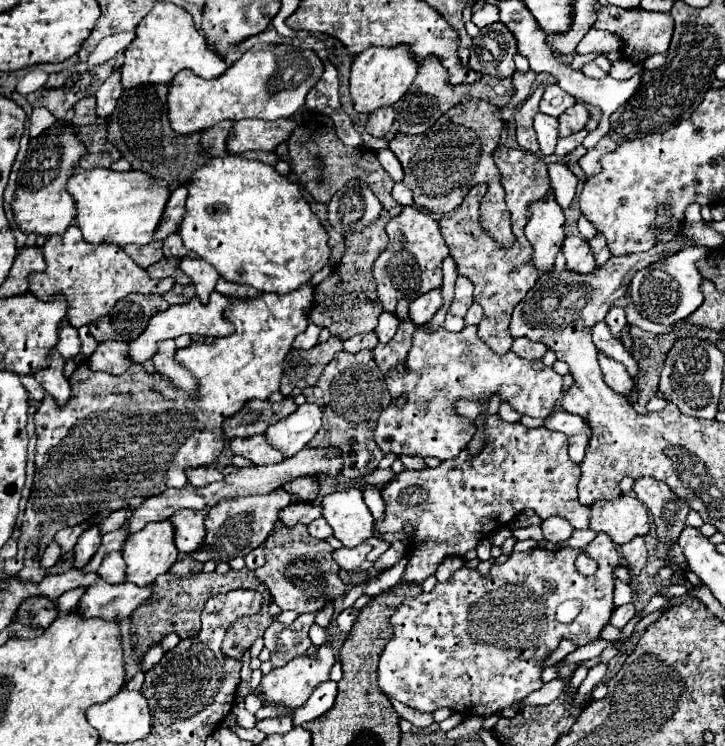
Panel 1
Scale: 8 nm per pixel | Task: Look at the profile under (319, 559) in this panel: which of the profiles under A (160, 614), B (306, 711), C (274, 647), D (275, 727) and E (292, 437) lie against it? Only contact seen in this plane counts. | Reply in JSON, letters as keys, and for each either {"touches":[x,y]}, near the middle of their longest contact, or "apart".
{"A":{"touches":[264,584]},"B":"apart","C":{"touches":[307,613]},"D":"apart","E":"apart"}

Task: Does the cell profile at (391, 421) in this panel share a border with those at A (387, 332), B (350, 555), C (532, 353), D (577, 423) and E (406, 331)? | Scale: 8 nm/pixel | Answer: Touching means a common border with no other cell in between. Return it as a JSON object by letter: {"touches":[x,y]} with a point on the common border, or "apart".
{"A":"apart","B":"apart","C":{"touches":[524,357]},"D":{"touches":[551,413]},"E":{"touches":[406,354]}}

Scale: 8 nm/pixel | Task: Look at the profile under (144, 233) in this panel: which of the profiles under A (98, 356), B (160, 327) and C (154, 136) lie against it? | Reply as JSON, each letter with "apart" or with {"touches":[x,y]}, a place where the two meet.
{"A":"apart","B":"apart","C":{"touches":[153,178]}}

